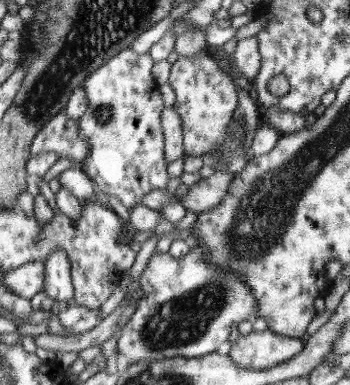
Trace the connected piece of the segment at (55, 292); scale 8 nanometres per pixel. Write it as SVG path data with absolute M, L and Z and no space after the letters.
M52 250L44 262L44 292L60 304L69 308L75 304L74 287L71 276L72 264L64 250Z

